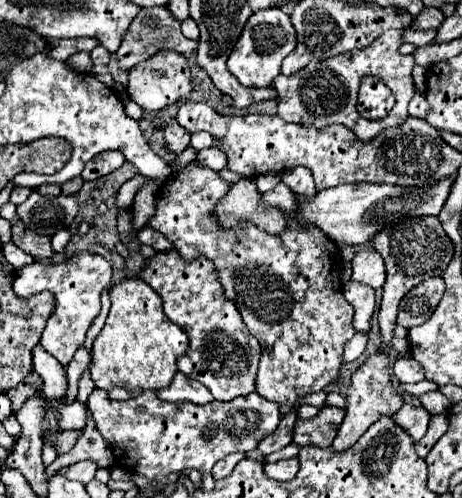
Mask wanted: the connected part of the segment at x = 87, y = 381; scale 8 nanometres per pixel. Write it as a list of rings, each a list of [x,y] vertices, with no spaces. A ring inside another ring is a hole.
[[[85,370],[85,374],[81,376],[79,380],[79,394],[77,394],[77,400],[87,408],[87,398],[89,398],[89,392],[93,392],[93,380],[91,380],[91,374],[89,370]]]

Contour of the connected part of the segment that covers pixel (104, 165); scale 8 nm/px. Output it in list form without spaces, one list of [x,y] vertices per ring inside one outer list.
[[[105,152],[105,154],[99,154],[97,158],[89,160],[81,178],[83,180],[97,180],[101,176],[107,176],[111,174],[113,170],[121,168],[125,162],[125,156],[121,152]]]

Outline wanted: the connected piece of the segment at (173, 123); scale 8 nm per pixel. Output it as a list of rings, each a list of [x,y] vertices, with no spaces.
[[[169,120],[165,124],[165,148],[173,154],[183,152],[189,146],[191,134],[179,126],[177,120]]]

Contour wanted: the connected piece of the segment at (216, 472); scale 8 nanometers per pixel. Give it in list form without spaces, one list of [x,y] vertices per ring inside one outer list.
[[[229,454],[229,456],[225,456],[221,462],[217,462],[217,464],[213,466],[213,470],[211,470],[211,476],[213,476],[215,480],[221,480],[221,478],[229,476],[229,474],[233,472],[235,464],[237,464],[239,460],[243,460],[243,458],[245,458],[243,454]]]

